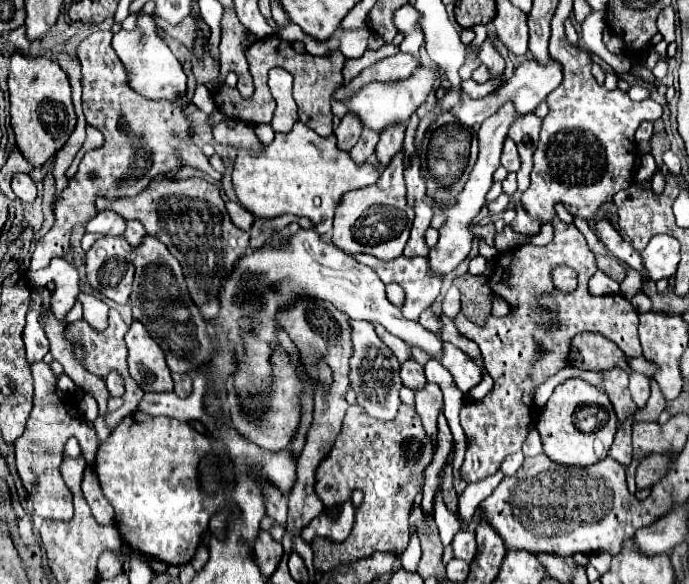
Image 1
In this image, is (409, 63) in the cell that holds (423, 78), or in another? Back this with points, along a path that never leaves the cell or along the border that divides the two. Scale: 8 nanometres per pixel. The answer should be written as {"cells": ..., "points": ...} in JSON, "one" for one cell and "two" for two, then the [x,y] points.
{"cells":"two","points":[[344,103],[359,89],[365,88],[374,82],[397,84],[399,81],[404,81],[420,66]]}

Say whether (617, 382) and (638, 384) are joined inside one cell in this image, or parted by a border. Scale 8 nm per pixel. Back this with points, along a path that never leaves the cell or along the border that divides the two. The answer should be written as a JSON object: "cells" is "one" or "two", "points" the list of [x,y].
{"cells":"two","points":[[628,374],[628,388],[631,392],[631,397],[633,398],[633,401],[635,402],[635,405],[637,406],[638,410]]}

